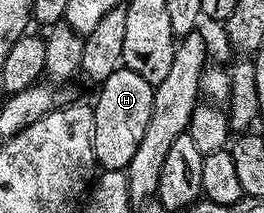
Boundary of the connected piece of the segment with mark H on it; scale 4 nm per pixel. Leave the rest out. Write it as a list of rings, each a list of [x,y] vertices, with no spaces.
[[[120,67],[110,78],[99,85],[100,92],[94,99],[94,130],[92,145],[97,165],[101,169],[118,171],[127,169],[130,158],[138,150],[138,142],[142,142],[142,134],[146,134],[146,126],[150,122],[150,106],[154,85],[146,82],[146,78],[138,78],[138,74],[129,68]]]

